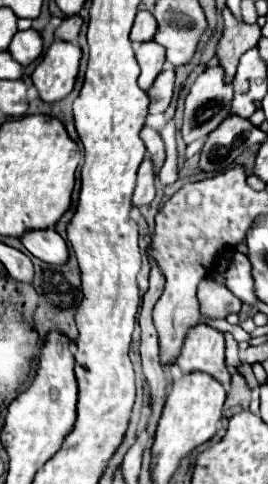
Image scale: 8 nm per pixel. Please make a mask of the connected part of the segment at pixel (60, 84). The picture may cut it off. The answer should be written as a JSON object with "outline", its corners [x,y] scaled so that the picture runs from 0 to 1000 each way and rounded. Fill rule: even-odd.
{"outline":[[[205,85],[123,147],[123,171],[168,213],[243,205],[287,167],[302,134],[295,93]]]}

